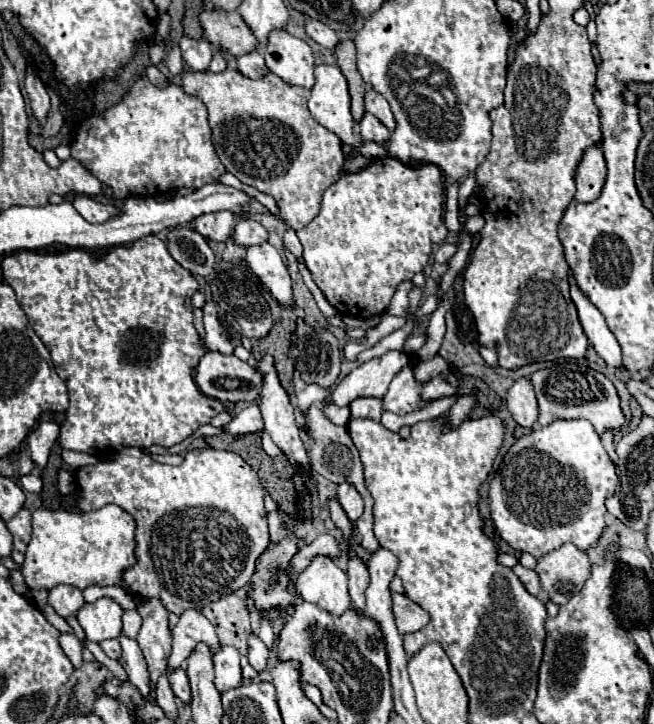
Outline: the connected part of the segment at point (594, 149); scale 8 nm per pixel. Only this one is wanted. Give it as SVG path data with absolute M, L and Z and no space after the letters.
M592 145L586 149L578 171L576 171L576 195L574 199L580 203L594 201L606 181L606 161L602 155L602 149L598 145Z

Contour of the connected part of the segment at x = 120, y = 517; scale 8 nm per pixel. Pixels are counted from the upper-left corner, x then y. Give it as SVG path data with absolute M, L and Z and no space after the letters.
M104 505L102 509L96 511L66 511L66 509L38 509L32 513L32 539L28 543L26 549L26 559L22 565L22 575L26 579L26 587L28 589L46 589L50 591L54 585L72 585L78 587L80 591L84 591L86 587L92 585L122 585L122 575L128 567L132 567L136 563L136 555L134 555L134 531L136 531L136 523L132 519L130 513L126 513L122 507L118 505Z

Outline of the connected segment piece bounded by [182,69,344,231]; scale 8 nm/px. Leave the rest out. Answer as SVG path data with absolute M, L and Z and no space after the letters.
M226 69L224 73L184 73L182 75L184 91L188 95L196 95L208 109L208 119L212 127L212 139L216 145L216 153L224 163L226 171L236 175L242 183L256 187L258 191L276 199L280 217L292 227L306 227L320 211L322 193L340 179L340 167L344 163L342 141L336 133L324 129L316 123L308 111L310 89L302 89L298 85L290 85L282 81L278 75L268 73L262 79L248 79L240 71Z

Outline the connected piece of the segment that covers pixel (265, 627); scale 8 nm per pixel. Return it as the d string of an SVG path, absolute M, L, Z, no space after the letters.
M262 619L260 621L260 629L258 629L258 637L266 643L266 647L274 647L274 633L272 633L272 627L270 627L270 623L266 621L266 619Z

